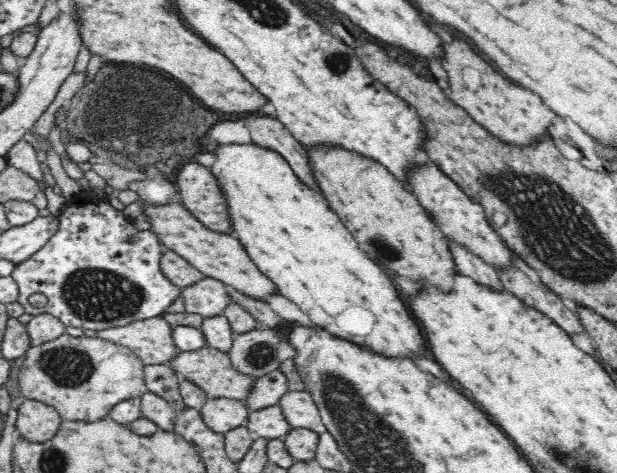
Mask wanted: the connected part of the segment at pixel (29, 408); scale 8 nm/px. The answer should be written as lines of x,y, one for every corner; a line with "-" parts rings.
25,399
18,408
16,430
28,441
47,442
57,434
62,422
57,409
42,402

